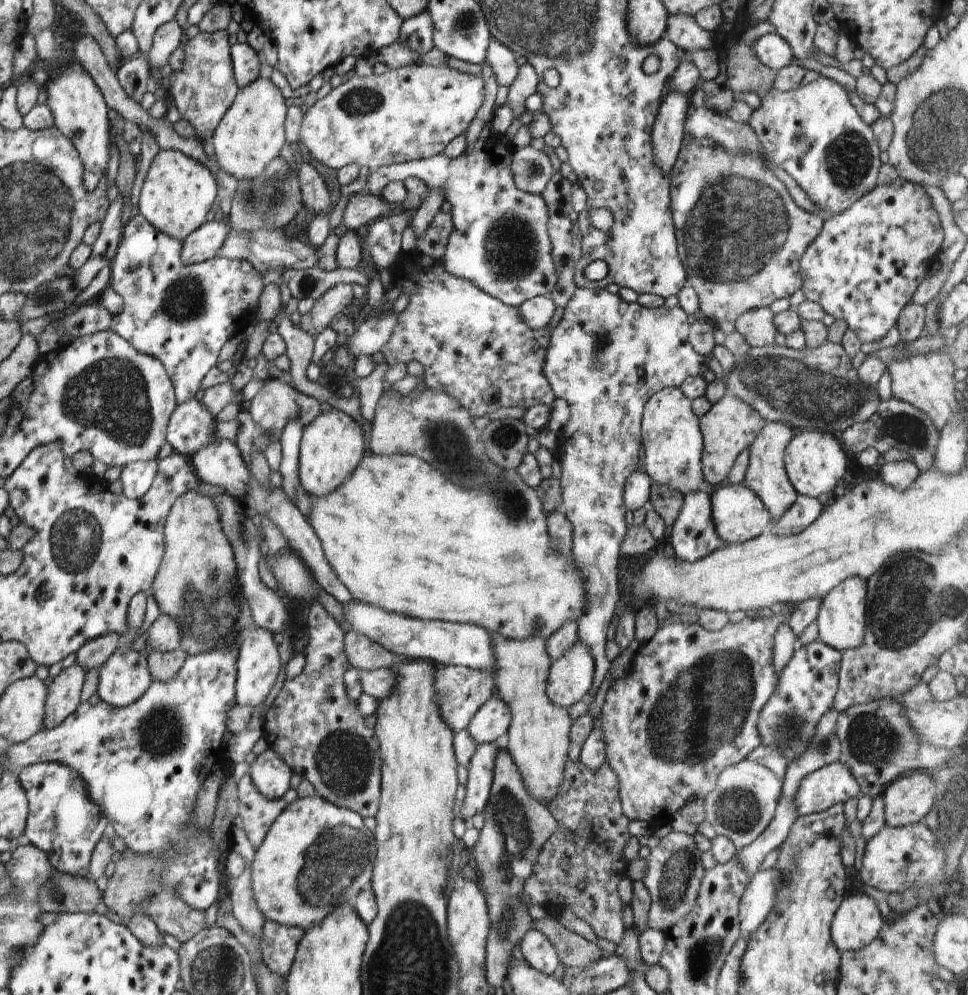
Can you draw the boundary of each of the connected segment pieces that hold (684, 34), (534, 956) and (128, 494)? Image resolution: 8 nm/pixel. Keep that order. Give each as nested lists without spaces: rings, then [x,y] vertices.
[[[680,13],[669,14],[666,21],[666,30],[664,36],[675,44],[680,52],[695,50],[706,50],[710,48],[710,36],[704,32],[701,26],[698,26],[693,16],[686,16]]]
[[[534,928],[526,931],[520,945],[524,960],[534,970],[547,976],[552,975],[561,961],[550,939]]]
[[[157,459],[153,461],[136,461],[123,466],[120,482],[123,486],[123,495],[127,499],[142,498],[153,483],[157,473]]]

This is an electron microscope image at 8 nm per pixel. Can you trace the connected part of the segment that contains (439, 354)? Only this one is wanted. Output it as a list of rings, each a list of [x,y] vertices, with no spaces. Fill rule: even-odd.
[[[400,252],[393,260],[391,268],[388,269],[394,280],[393,286],[400,284],[401,292],[408,296],[408,305],[397,314],[397,323],[392,329],[389,341],[380,350],[390,367],[398,362],[420,362],[425,370],[425,386],[455,398],[469,410],[474,419],[486,416],[485,414],[494,412],[501,406],[519,406],[524,410],[536,405],[552,406],[556,400],[555,394],[543,373],[553,331],[550,325],[540,330],[531,329],[523,322],[518,307],[508,306],[474,286],[473,282],[446,272],[440,261],[432,260],[432,265],[428,266],[428,260],[431,260],[429,256],[416,256],[412,262],[408,262],[408,256]],[[397,260],[404,260],[404,264],[395,263]],[[490,386],[498,389],[498,399],[487,404],[482,395]]]

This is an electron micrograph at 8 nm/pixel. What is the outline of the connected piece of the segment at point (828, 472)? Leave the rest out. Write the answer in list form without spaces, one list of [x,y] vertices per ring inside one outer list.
[[[804,429],[800,434],[793,436],[786,447],[783,463],[796,492],[811,497],[833,492],[838,480],[841,480],[848,470],[848,458],[845,452],[840,441],[832,433]]]

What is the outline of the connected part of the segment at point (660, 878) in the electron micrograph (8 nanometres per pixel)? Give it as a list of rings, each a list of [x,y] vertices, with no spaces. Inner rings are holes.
[[[670,831],[659,839],[658,845],[650,849],[647,869],[641,880],[649,890],[651,905],[647,916],[648,928],[666,929],[680,922],[694,908],[705,869],[701,865],[701,853],[694,843],[694,837],[678,831]]]

